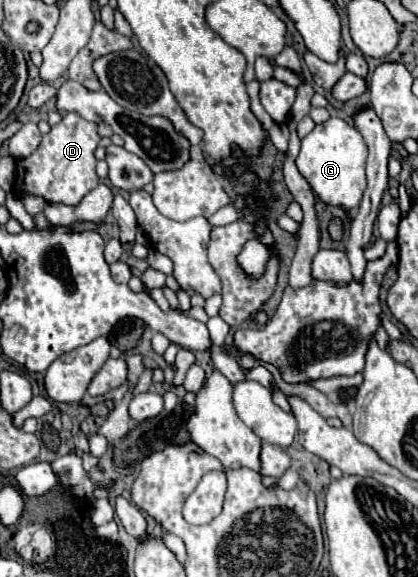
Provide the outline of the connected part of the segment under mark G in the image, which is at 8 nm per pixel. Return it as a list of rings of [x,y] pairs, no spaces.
[[[329,118],[327,122],[317,124],[301,140],[301,152],[295,164],[323,204],[357,208],[363,196],[363,188],[367,186],[365,182],[367,152],[369,152],[367,144],[355,126],[349,126],[341,118]]]

